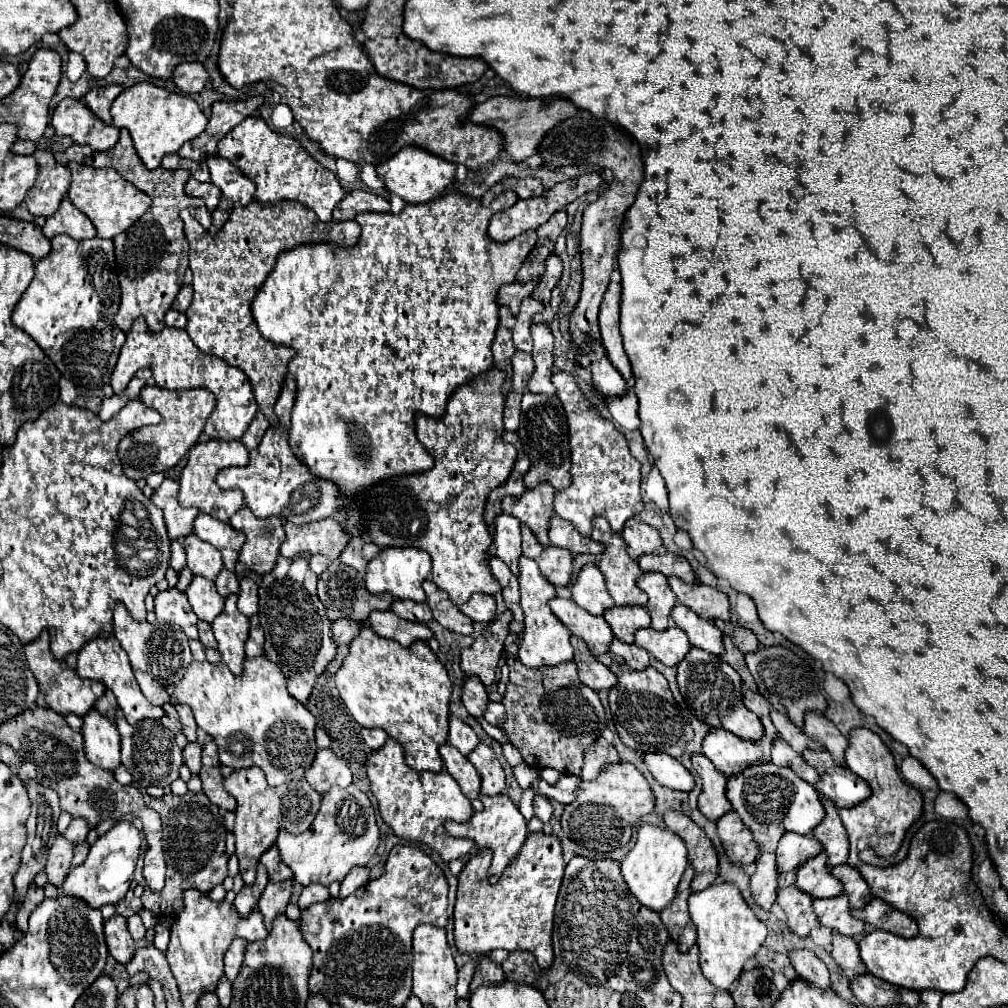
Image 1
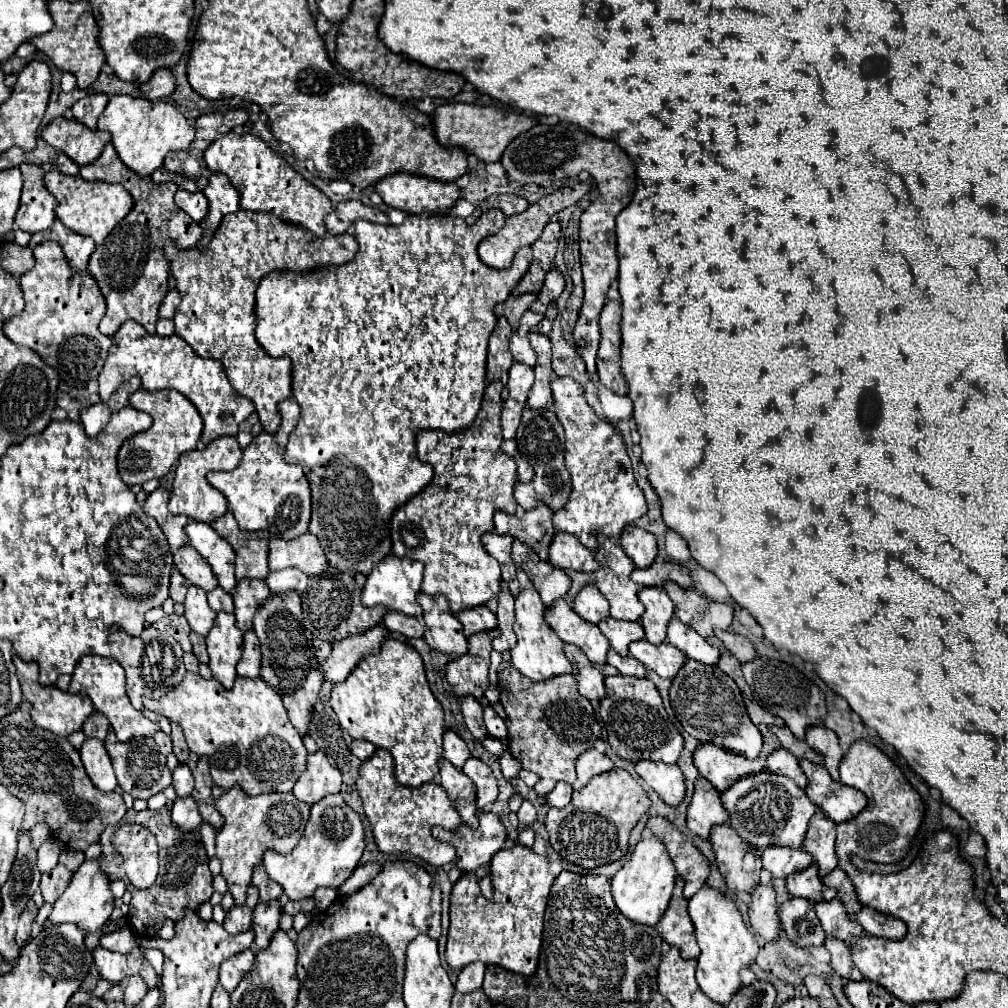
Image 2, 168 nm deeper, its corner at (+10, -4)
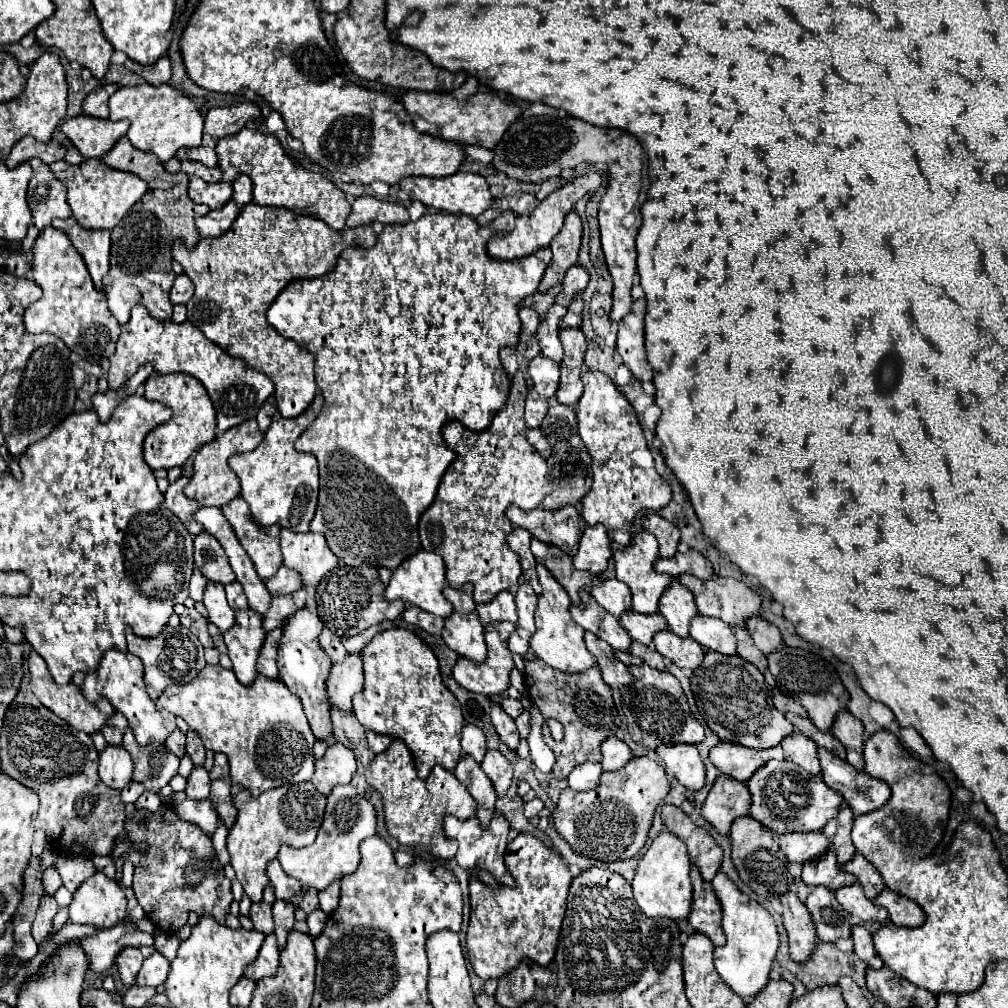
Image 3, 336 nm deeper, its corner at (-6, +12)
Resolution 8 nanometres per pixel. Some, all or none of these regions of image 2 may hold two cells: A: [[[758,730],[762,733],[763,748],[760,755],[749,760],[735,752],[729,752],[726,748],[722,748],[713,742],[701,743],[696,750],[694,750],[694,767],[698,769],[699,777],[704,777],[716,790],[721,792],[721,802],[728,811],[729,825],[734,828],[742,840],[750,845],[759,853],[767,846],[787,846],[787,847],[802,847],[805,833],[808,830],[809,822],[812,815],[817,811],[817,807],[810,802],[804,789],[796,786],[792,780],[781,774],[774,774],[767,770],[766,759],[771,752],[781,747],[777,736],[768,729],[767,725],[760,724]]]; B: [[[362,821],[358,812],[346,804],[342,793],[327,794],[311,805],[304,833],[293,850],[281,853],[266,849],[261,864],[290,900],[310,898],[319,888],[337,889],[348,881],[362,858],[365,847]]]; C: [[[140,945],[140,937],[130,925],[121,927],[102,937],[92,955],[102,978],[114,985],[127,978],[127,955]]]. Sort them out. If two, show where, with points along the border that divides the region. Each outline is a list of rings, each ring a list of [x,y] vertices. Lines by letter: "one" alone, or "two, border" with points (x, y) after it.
A: two, border (766, 769), (741, 777), (721, 792)
B: one
C: two, border (98, 945), (113, 951), (120, 951), (126, 955)

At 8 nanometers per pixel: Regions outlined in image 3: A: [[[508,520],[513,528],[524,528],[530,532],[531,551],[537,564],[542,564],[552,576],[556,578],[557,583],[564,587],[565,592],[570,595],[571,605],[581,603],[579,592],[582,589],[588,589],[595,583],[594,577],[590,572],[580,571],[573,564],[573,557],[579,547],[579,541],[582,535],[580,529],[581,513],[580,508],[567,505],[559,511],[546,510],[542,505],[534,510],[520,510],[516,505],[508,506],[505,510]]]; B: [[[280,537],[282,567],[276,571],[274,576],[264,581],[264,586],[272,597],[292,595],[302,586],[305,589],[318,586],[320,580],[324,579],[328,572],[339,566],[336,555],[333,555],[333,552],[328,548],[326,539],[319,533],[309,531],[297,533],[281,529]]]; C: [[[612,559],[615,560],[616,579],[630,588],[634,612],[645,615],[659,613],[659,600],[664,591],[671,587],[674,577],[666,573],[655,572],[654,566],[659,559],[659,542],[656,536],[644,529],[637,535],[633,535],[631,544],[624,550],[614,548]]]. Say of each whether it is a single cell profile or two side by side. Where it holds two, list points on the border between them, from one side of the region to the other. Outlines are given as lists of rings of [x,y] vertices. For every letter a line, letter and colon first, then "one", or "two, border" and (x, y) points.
A: two, border (532, 537), (536, 537), (546, 543), (551, 543), (572, 557)
B: two, border (282, 566), (291, 570), (302, 585)
C: one

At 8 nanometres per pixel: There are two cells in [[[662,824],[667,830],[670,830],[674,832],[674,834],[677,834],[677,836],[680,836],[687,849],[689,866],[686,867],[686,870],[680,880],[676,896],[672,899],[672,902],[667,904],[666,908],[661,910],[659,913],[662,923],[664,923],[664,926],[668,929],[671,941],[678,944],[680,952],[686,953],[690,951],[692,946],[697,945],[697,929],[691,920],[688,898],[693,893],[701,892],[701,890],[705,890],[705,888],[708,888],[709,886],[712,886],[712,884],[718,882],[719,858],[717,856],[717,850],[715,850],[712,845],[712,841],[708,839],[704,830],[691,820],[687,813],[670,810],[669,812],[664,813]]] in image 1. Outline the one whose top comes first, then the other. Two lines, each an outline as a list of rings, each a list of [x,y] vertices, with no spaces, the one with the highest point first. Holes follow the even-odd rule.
[[[670,810],[664,813],[663,826],[682,838],[686,845],[689,865],[695,873],[691,883],[691,892],[701,892],[718,882],[719,858],[712,841],[704,830],[697,826],[687,813]]]
[[[693,866],[686,867],[675,898],[659,913],[662,923],[668,929],[671,941],[676,942],[680,952],[683,953],[690,951],[692,946],[697,945],[697,929],[692,923],[688,907],[688,898],[693,894],[691,883],[694,873]]]

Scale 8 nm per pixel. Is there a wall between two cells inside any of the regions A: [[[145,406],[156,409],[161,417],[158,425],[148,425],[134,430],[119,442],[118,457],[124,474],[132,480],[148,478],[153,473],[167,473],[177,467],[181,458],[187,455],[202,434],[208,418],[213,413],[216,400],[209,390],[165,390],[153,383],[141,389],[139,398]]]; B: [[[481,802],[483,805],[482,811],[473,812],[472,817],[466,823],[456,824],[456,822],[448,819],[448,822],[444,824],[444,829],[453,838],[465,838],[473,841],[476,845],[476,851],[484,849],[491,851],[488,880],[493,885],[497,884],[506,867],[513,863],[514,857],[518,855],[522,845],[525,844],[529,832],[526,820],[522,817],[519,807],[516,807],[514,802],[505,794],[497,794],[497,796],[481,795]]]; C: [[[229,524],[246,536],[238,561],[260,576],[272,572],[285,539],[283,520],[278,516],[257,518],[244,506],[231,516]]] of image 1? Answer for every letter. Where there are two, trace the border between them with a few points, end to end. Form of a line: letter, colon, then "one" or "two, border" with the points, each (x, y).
A: one
B: one
C: one

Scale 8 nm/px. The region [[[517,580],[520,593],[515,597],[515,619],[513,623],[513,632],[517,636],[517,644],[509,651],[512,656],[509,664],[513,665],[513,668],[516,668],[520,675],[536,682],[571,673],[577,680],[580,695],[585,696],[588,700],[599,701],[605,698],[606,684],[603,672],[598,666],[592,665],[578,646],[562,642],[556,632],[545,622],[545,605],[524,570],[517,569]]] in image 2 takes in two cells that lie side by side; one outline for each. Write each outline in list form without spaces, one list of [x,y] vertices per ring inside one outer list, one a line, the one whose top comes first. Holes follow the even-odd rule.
[[[517,569],[517,580],[520,593],[515,597],[515,619],[513,623],[513,632],[517,636],[517,644],[509,651],[512,656],[509,664],[513,665],[513,668],[516,668],[520,675],[536,682],[571,673],[573,666],[563,652],[565,643],[545,622],[545,605],[540,599],[536,587],[533,587],[528,575],[522,569]]]
[[[565,643],[565,656],[573,666],[571,674],[577,680],[578,692],[588,700],[601,700],[606,697],[605,676],[598,666],[592,665],[590,660],[581,652],[578,646]]]

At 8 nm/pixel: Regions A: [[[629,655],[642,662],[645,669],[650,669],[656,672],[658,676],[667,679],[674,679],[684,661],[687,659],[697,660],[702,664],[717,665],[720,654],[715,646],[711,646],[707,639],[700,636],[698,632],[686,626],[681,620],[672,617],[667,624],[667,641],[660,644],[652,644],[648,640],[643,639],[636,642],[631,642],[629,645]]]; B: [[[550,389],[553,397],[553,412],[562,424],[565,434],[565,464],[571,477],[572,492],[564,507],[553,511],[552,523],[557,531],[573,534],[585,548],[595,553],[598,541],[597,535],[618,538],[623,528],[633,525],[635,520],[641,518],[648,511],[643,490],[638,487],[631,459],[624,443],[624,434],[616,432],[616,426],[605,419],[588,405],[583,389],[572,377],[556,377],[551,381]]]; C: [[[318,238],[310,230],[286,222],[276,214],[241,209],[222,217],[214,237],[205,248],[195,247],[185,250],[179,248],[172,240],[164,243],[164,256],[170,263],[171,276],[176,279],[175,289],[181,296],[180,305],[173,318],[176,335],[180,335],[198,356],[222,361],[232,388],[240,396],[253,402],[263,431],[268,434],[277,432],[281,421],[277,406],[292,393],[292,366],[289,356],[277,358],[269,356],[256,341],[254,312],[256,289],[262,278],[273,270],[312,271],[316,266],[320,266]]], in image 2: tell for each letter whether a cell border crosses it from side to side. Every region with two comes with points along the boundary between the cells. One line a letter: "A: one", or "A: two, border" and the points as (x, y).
A: two, border (666, 641), (677, 647), (687, 658)
B: one
C: one

